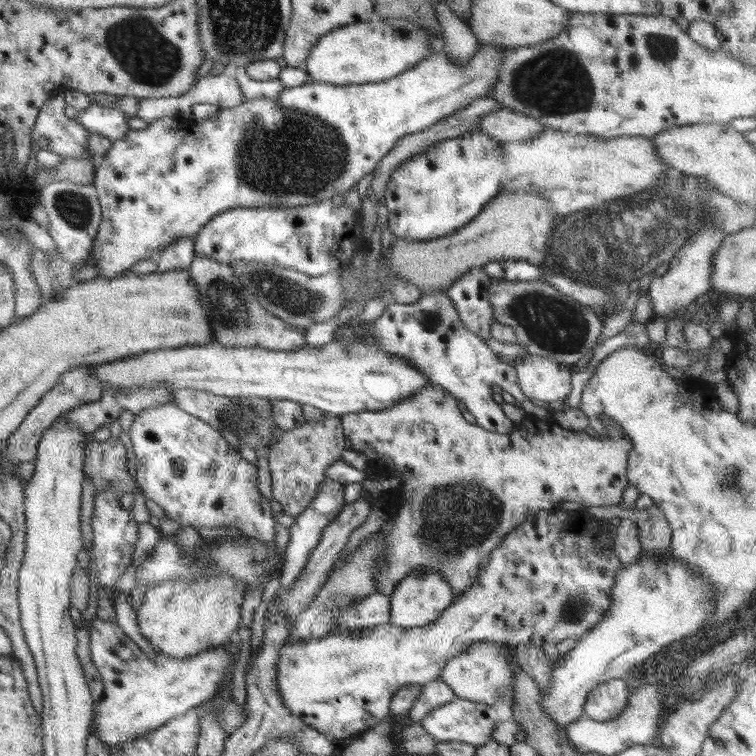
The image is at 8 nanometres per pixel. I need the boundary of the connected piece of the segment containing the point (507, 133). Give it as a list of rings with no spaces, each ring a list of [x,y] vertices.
[[[508,108],[485,114],[477,126],[484,134],[498,142],[528,140],[548,130],[541,122]]]

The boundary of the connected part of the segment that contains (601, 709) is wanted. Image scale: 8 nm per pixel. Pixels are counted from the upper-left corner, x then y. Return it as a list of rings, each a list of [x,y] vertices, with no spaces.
[[[621,679],[600,683],[587,694],[584,716],[598,722],[612,720],[625,709],[628,697],[628,687]]]

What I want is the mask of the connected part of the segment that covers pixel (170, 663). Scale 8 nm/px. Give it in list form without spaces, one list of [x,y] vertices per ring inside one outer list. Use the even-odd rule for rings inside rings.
[[[95,617],[89,631],[91,659],[104,684],[103,697],[93,709],[91,728],[109,751],[115,744],[135,742],[139,736],[210,700],[236,664],[223,645],[187,658],[170,658],[154,648],[156,657],[150,660],[117,623]]]

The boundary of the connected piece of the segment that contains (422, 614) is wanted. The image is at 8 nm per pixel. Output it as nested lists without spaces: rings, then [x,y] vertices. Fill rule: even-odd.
[[[414,570],[406,575],[391,594],[389,622],[404,628],[420,628],[434,622],[455,600],[452,587],[441,578],[440,574],[431,571]]]

